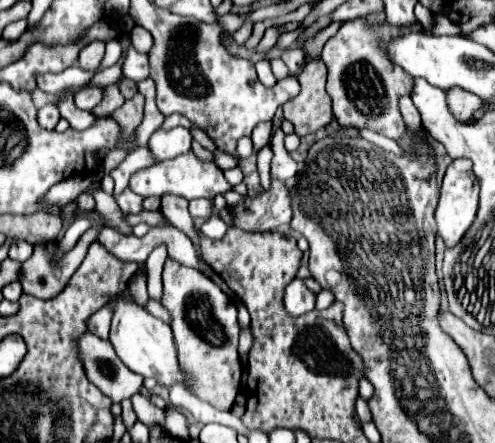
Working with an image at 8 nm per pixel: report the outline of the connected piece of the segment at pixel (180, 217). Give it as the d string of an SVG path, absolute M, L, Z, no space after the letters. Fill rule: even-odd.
M162 195L162 213L176 229L180 229L182 233L186 233L192 239L192 243L196 245L196 251L200 253L200 249L198 249L200 235L188 213L188 201L182 197L176 197L176 195Z

